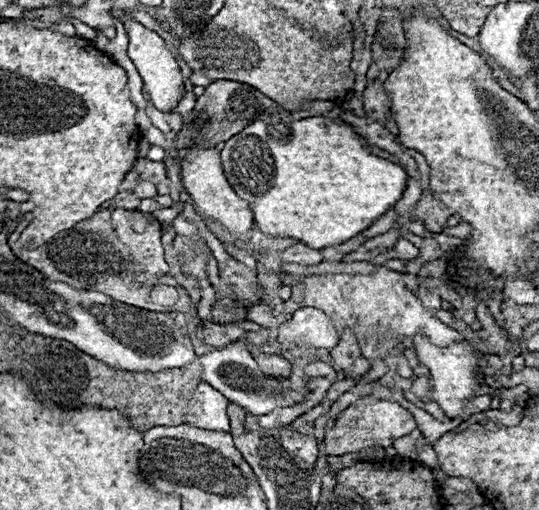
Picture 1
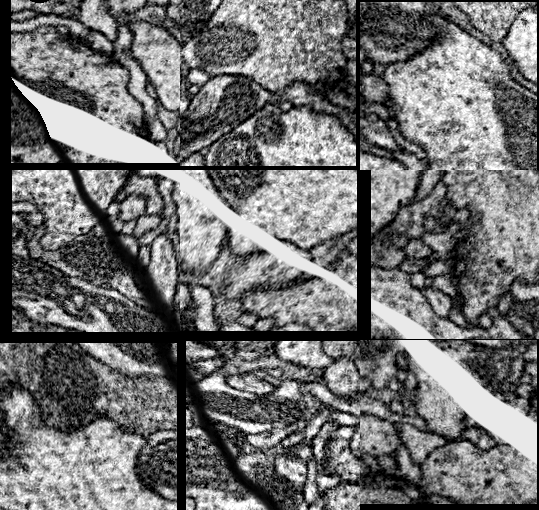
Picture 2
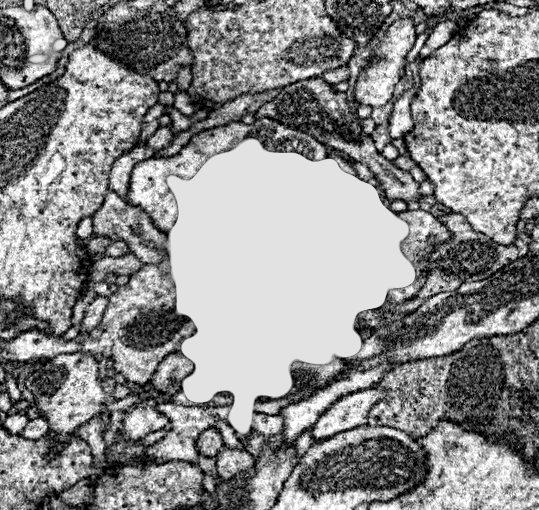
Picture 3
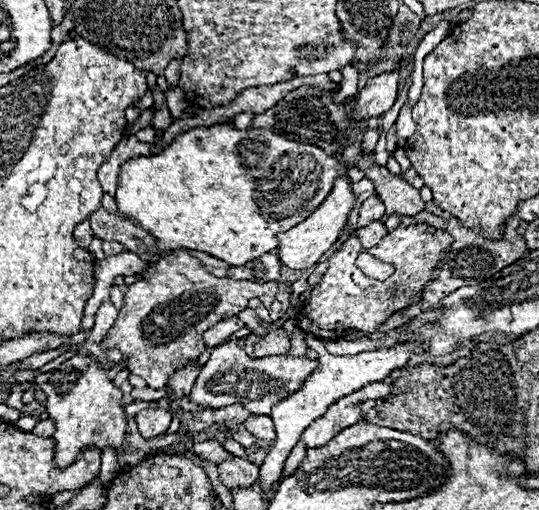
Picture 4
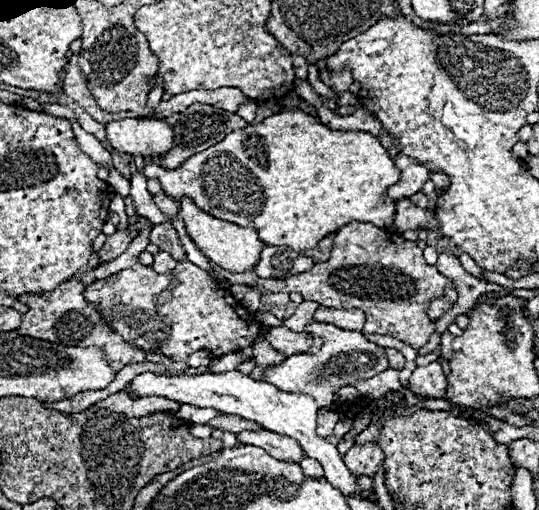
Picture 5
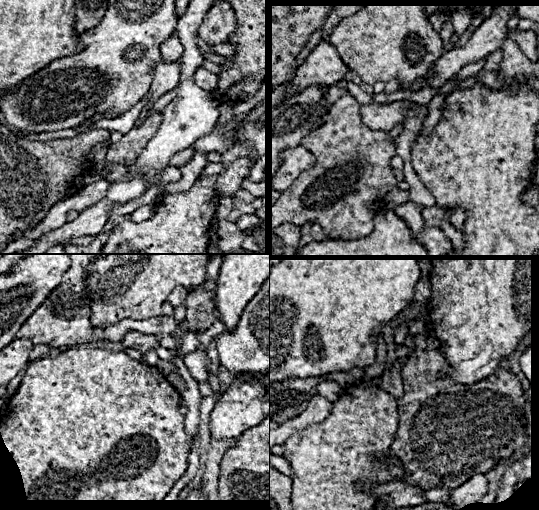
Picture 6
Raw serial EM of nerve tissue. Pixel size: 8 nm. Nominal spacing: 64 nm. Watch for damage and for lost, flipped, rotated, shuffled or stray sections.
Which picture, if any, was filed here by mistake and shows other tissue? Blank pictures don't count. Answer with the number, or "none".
none

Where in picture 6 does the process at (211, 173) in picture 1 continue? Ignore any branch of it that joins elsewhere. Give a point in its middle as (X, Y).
(241, 271)

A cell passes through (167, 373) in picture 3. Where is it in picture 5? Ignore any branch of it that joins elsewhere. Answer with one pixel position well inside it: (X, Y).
(394, 358)

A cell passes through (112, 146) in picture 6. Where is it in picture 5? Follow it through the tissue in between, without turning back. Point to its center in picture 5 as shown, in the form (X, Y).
(231, 423)

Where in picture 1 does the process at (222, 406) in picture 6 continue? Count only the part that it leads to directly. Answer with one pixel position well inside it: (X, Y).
(162, 80)

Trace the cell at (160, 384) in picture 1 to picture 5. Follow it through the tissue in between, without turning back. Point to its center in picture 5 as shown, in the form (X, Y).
(92, 462)

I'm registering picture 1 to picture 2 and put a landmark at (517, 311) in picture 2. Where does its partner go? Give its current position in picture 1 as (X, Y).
(508, 315)

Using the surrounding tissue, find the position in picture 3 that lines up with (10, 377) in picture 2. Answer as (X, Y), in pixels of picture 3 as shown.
(531, 374)

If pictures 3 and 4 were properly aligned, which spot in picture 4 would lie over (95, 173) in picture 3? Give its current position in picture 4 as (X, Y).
(86, 168)

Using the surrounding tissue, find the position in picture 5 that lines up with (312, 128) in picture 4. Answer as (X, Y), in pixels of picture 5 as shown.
(198, 137)

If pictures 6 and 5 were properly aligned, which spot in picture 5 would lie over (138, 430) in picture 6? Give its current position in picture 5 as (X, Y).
(53, 183)

